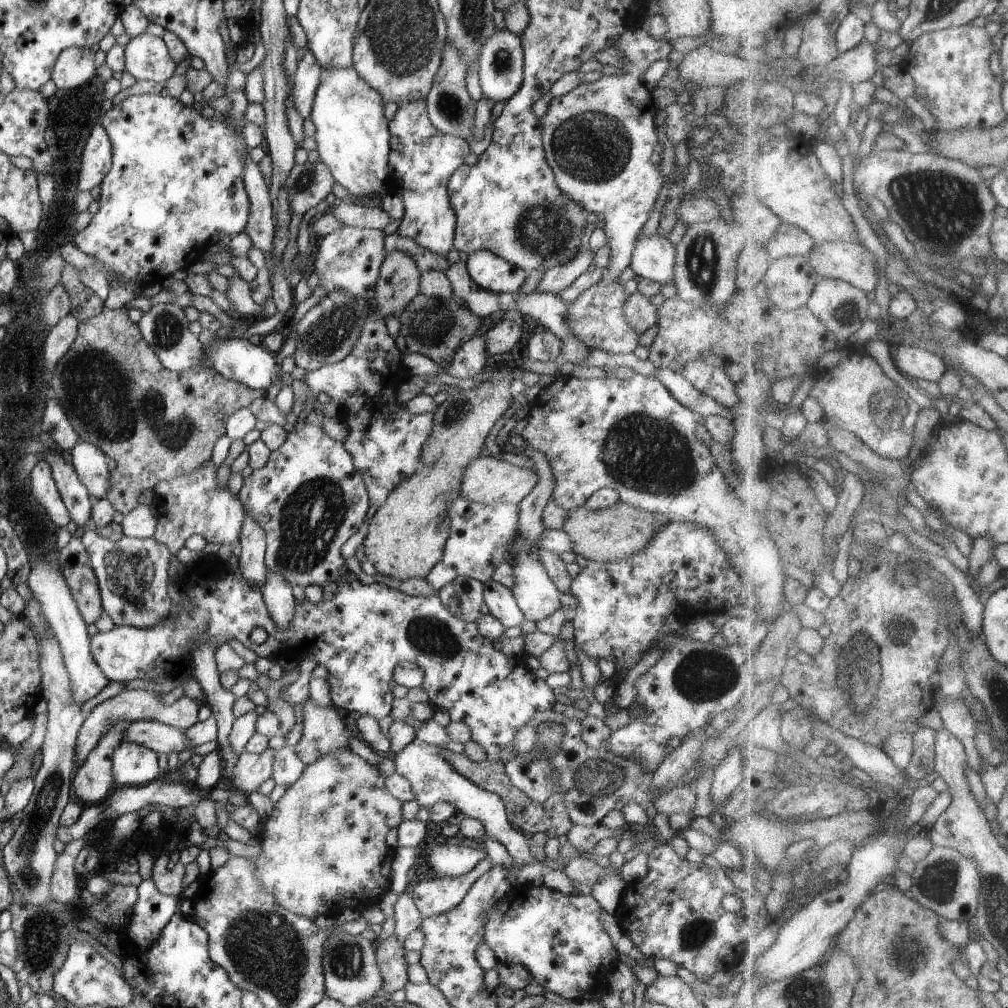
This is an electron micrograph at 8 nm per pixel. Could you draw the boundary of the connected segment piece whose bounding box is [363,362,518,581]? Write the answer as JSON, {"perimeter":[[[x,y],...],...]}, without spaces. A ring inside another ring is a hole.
{"perimeter":[[[517,362],[514,366],[498,368],[490,373],[488,380],[478,383],[475,388],[460,389],[453,395],[448,394],[446,400],[436,407],[432,414],[432,430],[421,452],[421,468],[395,486],[386,502],[378,507],[369,520],[369,531],[363,540],[365,556],[378,573],[399,581],[425,579],[436,563],[440,562],[445,542],[450,534],[451,522],[447,513],[450,499],[459,494],[464,471],[474,459],[480,456],[488,432],[513,404],[510,385],[513,381],[514,368],[518,368]]]}

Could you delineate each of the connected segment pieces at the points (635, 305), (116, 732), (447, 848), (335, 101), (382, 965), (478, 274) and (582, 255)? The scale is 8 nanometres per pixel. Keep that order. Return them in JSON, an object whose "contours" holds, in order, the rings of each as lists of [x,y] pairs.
{"contours":[[[[636,291],[630,295],[623,306],[626,322],[639,334],[657,324],[657,308],[647,296]]],[[[129,722],[112,725],[98,746],[88,753],[71,780],[72,799],[84,807],[105,801],[114,788],[111,756],[123,740]]],[[[439,844],[425,847],[421,859],[437,876],[454,877],[470,872],[486,856],[482,850]]],[[[322,67],[321,79],[312,110],[310,120],[316,127],[313,135],[316,139],[316,152],[319,154],[319,160],[322,161],[332,173],[334,180],[346,188],[353,199],[363,202],[362,195],[374,194],[381,187],[389,191],[386,184],[389,182],[389,154],[390,154],[390,133],[389,121],[384,115],[384,102],[380,93],[374,90],[373,86],[367,84],[361,74],[352,67]]],[[[395,932],[383,944],[380,942],[375,942],[375,944],[375,959],[383,976],[378,1000],[388,1001],[392,993],[403,989],[409,981],[407,977],[409,964],[404,959],[406,950]]],[[[489,250],[471,252],[465,262],[467,274],[484,290],[519,293],[528,272]]],[[[584,242],[572,260],[546,269],[535,290],[538,293],[556,295],[561,290],[568,288],[581,274],[588,271],[590,264],[594,261],[593,254],[588,242]]]]}

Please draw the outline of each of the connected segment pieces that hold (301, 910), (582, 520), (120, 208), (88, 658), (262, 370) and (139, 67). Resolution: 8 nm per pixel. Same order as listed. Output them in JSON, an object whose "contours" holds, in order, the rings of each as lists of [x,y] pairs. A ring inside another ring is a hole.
{"contours":[[[[336,751],[329,755],[319,757],[311,765],[307,765],[302,776],[292,785],[286,788],[285,794],[274,805],[274,810],[266,820],[265,833],[260,838],[260,845],[263,852],[254,859],[257,866],[257,875],[263,889],[270,894],[274,894],[280,906],[286,907],[289,911],[294,911],[303,917],[314,920],[320,915],[337,916],[343,912],[343,909],[350,908],[354,910],[370,909],[376,905],[381,897],[389,891],[391,883],[391,862],[394,849],[386,843],[386,834],[397,828],[403,821],[402,804],[403,802],[396,799],[390,791],[386,789],[386,774],[373,767],[359,755],[348,751]]],[[[618,501],[605,509],[588,510],[580,507],[567,511],[567,517],[561,529],[570,537],[573,544],[571,550],[576,555],[582,554],[584,558],[597,563],[609,563],[621,561],[644,549],[666,522],[666,518],[660,513],[652,514]]],[[[166,93],[131,95],[118,105],[114,105],[101,118],[100,124],[104,127],[111,142],[112,162],[110,172],[100,183],[99,210],[94,214],[91,222],[81,232],[74,231],[71,242],[76,245],[84,254],[93,256],[96,260],[105,264],[110,270],[117,274],[116,281],[110,281],[112,287],[121,285],[122,281],[127,283],[138,283],[142,288],[155,283],[162,284],[163,280],[172,276],[174,272],[186,270],[195,262],[200,261],[202,255],[212,242],[214,236],[222,241],[240,234],[247,225],[250,214],[250,199],[248,198],[243,174],[245,169],[245,159],[247,158],[248,146],[245,143],[241,131],[235,129],[234,125],[227,119],[225,114],[216,114],[212,118],[202,116],[200,110],[195,110],[192,105],[186,106],[175,97],[169,97]]],[[[57,560],[54,561],[54,564],[49,564],[48,561],[34,561],[27,585],[33,598],[42,605],[42,612],[46,617],[53,637],[58,641],[62,649],[73,699],[82,705],[90,698],[94,698],[110,682],[100,670],[98,663],[93,659],[88,625],[84,622],[75,598],[61,573],[60,564],[58,564]]],[[[234,337],[229,339],[214,339],[210,346],[203,350],[205,358],[209,361],[209,366],[226,380],[233,380],[253,389],[266,390],[272,382],[276,382],[281,377],[281,367],[276,364],[276,355],[272,354],[264,345],[254,345],[248,339]]],[[[147,32],[132,37],[125,45],[124,64],[126,72],[129,72],[137,81],[151,81],[153,84],[162,84],[174,75],[177,64],[168,52],[166,43],[160,37],[155,37]]]]}

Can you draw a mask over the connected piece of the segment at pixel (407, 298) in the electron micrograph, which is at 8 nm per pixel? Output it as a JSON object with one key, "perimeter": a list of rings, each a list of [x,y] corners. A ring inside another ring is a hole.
{"perimeter":[[[403,250],[389,252],[382,261],[380,274],[375,287],[375,299],[379,313],[386,319],[391,314],[399,314],[406,305],[421,292],[419,289],[419,278],[421,272],[414,259]]]}

